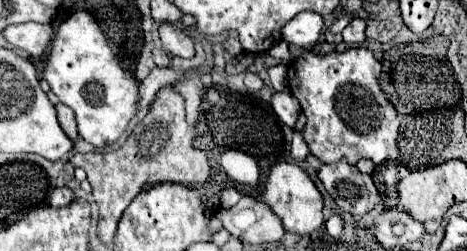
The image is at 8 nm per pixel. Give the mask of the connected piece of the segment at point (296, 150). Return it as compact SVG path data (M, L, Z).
M295 132L293 134L293 144L291 144L291 156L295 160L305 160L305 156L309 154L309 148L307 144L303 142L303 134L301 132Z

